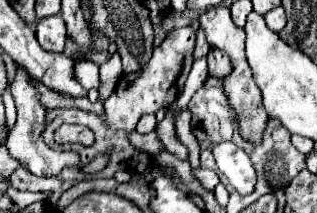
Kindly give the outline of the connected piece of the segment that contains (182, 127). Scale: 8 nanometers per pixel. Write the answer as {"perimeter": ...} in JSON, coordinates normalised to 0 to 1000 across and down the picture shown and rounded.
{"perimeter":[[[571,516],[571,526],[558,535],[552,601],[558,601],[558,638],[565,638],[571,676],[590,685],[590,704],[596,704],[596,761],[603,761],[603,789],[621,789],[621,779],[628,779],[628,676],[621,676],[621,648],[609,638],[609,620],[603,620],[590,516]]]}

